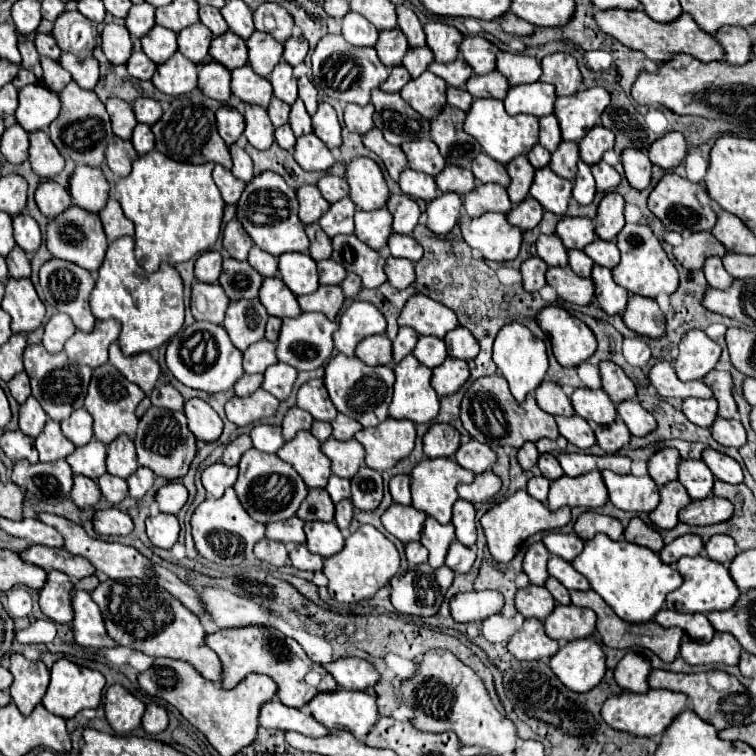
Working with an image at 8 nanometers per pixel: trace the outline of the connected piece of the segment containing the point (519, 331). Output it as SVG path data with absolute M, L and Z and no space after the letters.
M511 322L511 324L505 324L503 330L499 330L497 338L495 338L495 344L493 344L493 362L497 364L497 370L499 374L505 376L505 380L509 382L509 388L511 388L511 394L513 398L521 404L525 400L525 396L535 390L547 376L547 368L549 368L549 362L547 362L547 348L545 348L545 342L535 338L531 334L529 328L521 326L519 322Z

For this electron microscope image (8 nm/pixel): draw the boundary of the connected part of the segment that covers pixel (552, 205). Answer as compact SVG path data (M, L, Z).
M541 168L535 172L535 180L531 184L531 196L549 212L565 214L567 204L571 200L573 184L565 178L559 178L551 168Z

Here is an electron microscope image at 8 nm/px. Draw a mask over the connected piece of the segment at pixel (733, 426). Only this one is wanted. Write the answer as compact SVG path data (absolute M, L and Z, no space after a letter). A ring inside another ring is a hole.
M717 418L711 426L711 432L715 436L715 440L723 446L735 446L741 448L743 444L747 444L747 432L743 428L743 424L739 420L725 420L725 418Z

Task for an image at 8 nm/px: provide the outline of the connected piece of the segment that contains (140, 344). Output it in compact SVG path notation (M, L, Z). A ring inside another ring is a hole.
M135 233L133 236L130 236L133 238L129 238L129 236L123 236L123 238L119 238L119 240L115 240L115 242L111 242L109 244L109 250L107 250L107 256L105 256L105 262L103 262L103 266L99 268L99 272L97 272L97 284L95 284L95 288L93 288L93 292L91 292L91 312L93 312L93 316L97 318L97 320L119 320L121 322L121 336L119 336L119 346L121 346L121 352L125 354L125 356L133 356L133 354L139 354L139 352L151 352L151 350L155 350L155 348L159 348L161 344L165 344L165 342L169 342L181 328L183 328L183 280L181 280L181 276L179 276L179 272L171 266L171 264L161 264L161 270L159 272L155 272L155 274L152 274L154 272L145 272L141 266L139 266L139 260L135 260L135 257L137 259L137 254L135 254L135 248L134 248L134 254L133 254L133 246L135 246Z

